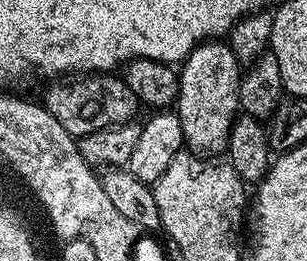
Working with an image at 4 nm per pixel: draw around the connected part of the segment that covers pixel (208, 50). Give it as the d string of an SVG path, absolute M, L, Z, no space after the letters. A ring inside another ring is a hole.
M224 41L199 43L179 64L180 88L174 112L180 118L184 147L201 157L216 157L228 146L232 120L240 111L240 77L242 64Z

